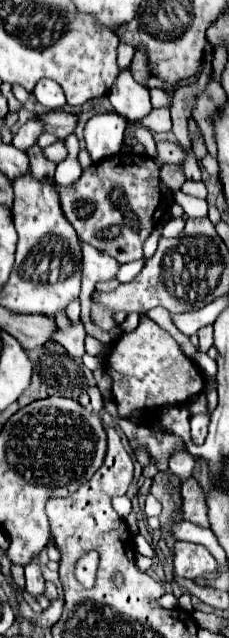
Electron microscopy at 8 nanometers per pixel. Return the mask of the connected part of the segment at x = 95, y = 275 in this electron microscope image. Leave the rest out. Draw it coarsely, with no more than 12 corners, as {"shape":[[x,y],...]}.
{"shape":[[82,243],[81,319],[88,335],[110,343],[91,320],[98,281],[116,279],[120,263]]}

